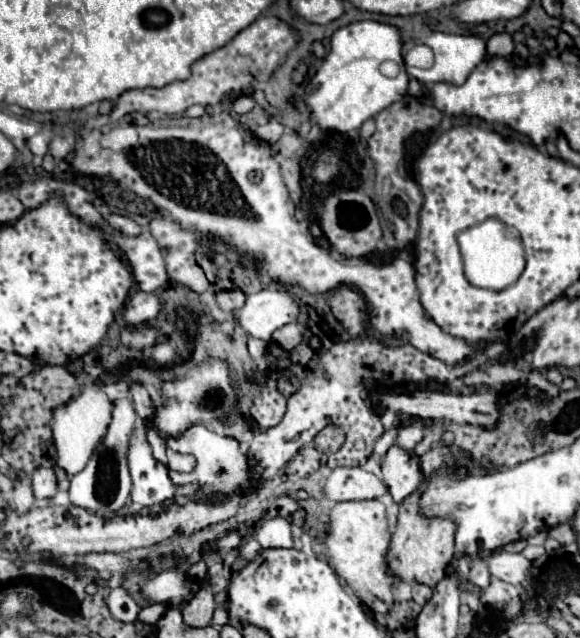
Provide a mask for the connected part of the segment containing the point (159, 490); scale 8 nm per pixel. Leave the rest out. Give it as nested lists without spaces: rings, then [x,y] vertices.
[[[139,423],[131,435],[127,459],[131,459],[133,503],[151,507],[153,499],[171,499],[177,491],[177,485],[171,481],[169,469],[153,457],[153,451],[145,439],[145,433],[147,433],[145,425]]]

